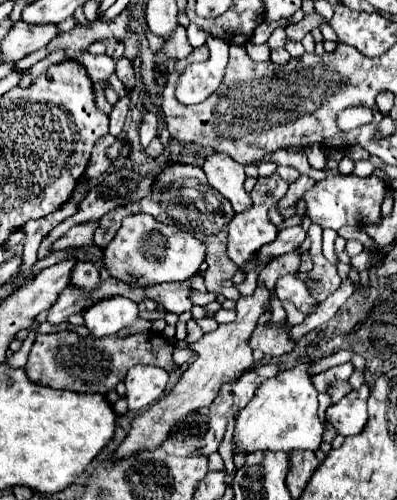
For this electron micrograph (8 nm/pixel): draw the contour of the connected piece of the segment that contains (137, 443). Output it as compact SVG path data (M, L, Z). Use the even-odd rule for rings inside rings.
M258 284L256 292L252 296L240 296L236 300L236 320L234 322L220 324L214 332L204 334L198 342L192 344L192 350L196 350L198 358L190 364L190 368L182 374L178 384L166 396L162 396L156 404L152 404L148 410L144 410L142 414L138 414L132 420L132 428L130 428L128 436L116 450L118 458L128 458L140 450L150 450L150 448L160 446L168 438L168 432L180 418L188 416L190 412L194 412L198 408L210 406L222 384L236 382L236 378L240 378L240 374L254 364L252 348L248 346L248 338L252 336L252 332L258 324L258 318L264 314L268 302L270 302L268 288L264 284Z

